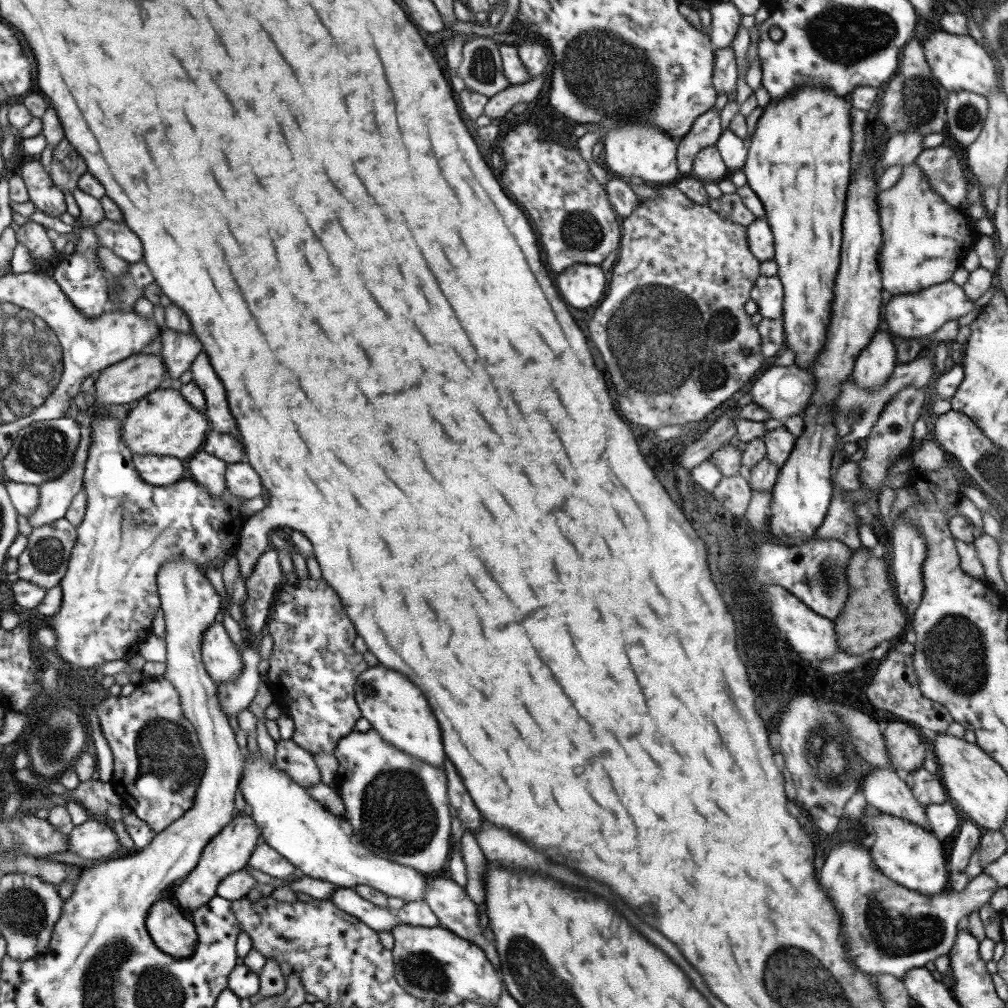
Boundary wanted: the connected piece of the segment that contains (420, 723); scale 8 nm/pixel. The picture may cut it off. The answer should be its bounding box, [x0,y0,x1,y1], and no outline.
[354,666,445,768]

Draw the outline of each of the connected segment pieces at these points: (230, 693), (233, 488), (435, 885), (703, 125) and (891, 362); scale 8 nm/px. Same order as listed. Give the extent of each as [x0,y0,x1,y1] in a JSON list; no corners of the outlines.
[[215,642,260,718],[225,463,261,500],[423,878,499,969],[676,109,722,174],[850,330,898,392]]

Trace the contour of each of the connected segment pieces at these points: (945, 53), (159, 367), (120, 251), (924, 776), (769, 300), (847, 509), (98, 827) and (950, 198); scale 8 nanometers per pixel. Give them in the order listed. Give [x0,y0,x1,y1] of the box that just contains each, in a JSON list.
[[923,27,998,95],[94,353,167,404],[92,219,143,263],[904,767,949,806],[750,275,782,318],[809,482,859,550],[65,818,124,859],[913,145,967,208]]

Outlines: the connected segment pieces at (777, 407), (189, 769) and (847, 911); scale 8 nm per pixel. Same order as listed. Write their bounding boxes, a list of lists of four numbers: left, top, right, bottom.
[[750,365,815,421],[94,676,205,836],[819,840,997,980]]

